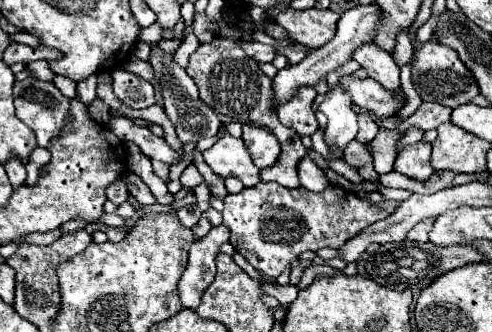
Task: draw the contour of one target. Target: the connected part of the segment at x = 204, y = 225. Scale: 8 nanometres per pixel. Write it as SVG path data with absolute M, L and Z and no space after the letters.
M203 213L201 215L201 219L199 219L199 223L193 227L193 233L195 233L195 241L199 241L199 239L203 239L207 233L209 233L209 229L211 229L213 225L209 223L209 219L207 219L207 213Z

